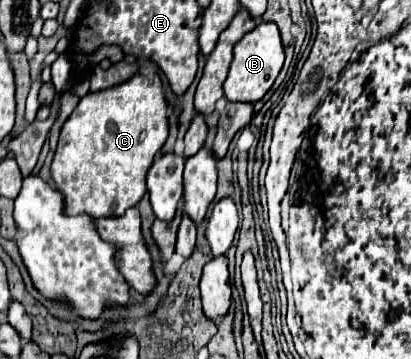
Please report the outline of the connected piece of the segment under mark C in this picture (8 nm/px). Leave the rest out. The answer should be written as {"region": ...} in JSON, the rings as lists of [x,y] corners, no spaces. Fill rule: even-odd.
{"region":[[[141,74],[131,80],[101,92],[89,92],[83,96],[63,124],[59,134],[59,146],[51,164],[51,176],[59,192],[65,196],[65,212],[67,216],[89,214],[93,218],[103,216],[123,216],[127,208],[135,206],[145,196],[145,174],[151,168],[155,154],[167,140],[169,124],[167,124],[167,102],[161,90],[161,78],[145,78]]]}

